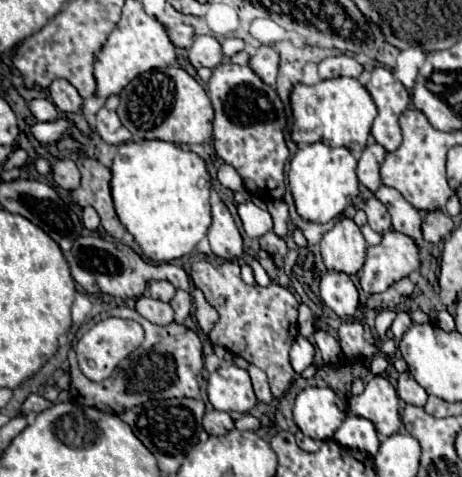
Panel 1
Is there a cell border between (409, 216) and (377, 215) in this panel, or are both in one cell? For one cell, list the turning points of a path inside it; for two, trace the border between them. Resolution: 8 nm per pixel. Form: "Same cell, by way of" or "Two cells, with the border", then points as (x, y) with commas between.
Two cells, with the border (374, 198), (380, 200), (388, 208), (392, 218), (392, 229)

